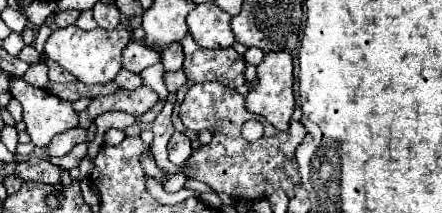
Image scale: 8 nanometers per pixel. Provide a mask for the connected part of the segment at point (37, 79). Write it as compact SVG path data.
M39 61L39 63L31 65L31 67L25 71L23 79L27 79L27 83L31 83L31 85L45 87L45 85L49 83L49 77L47 77L47 63L45 63L45 61Z

